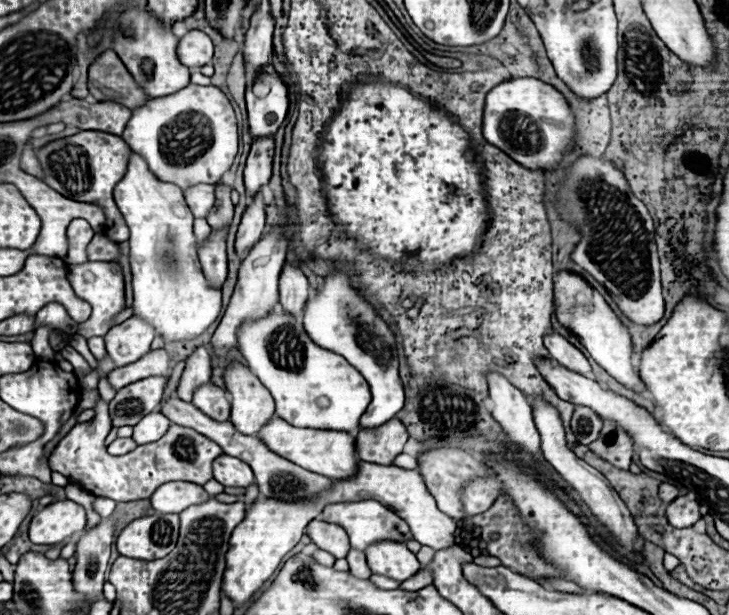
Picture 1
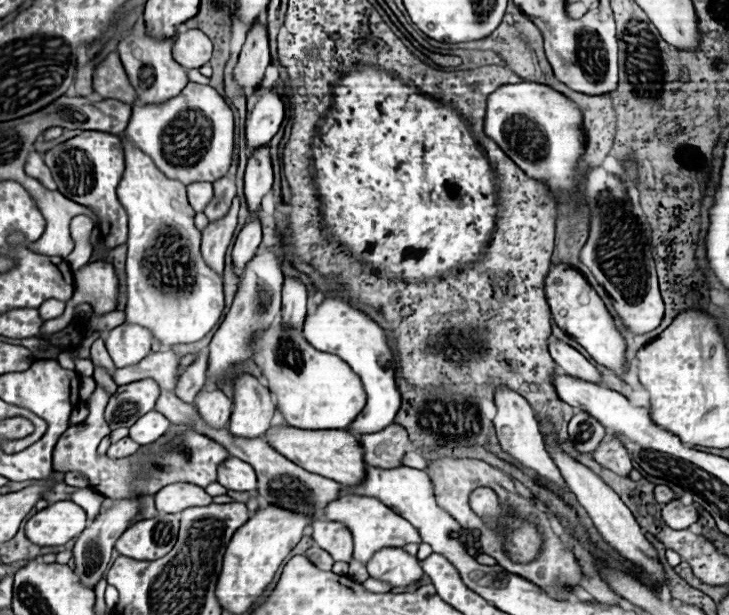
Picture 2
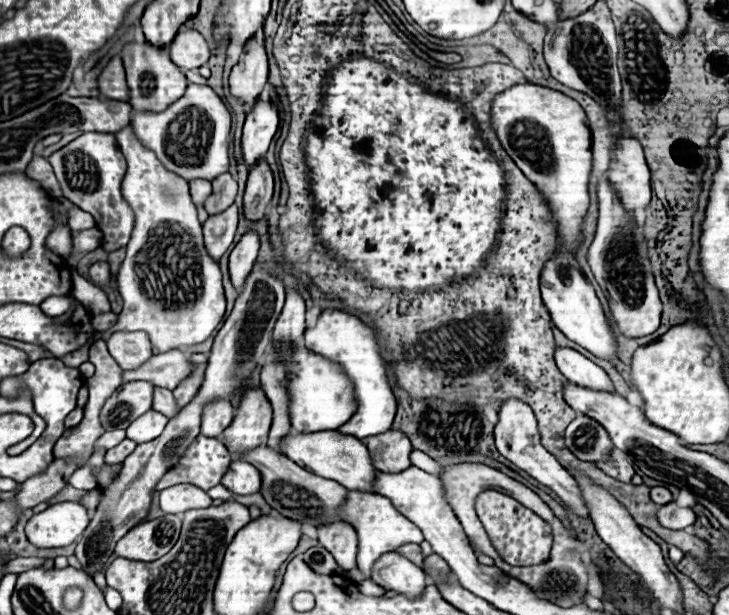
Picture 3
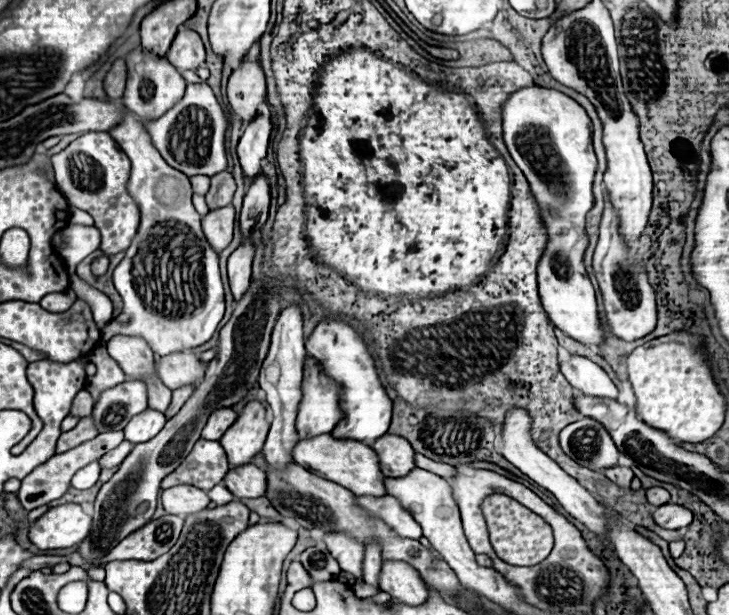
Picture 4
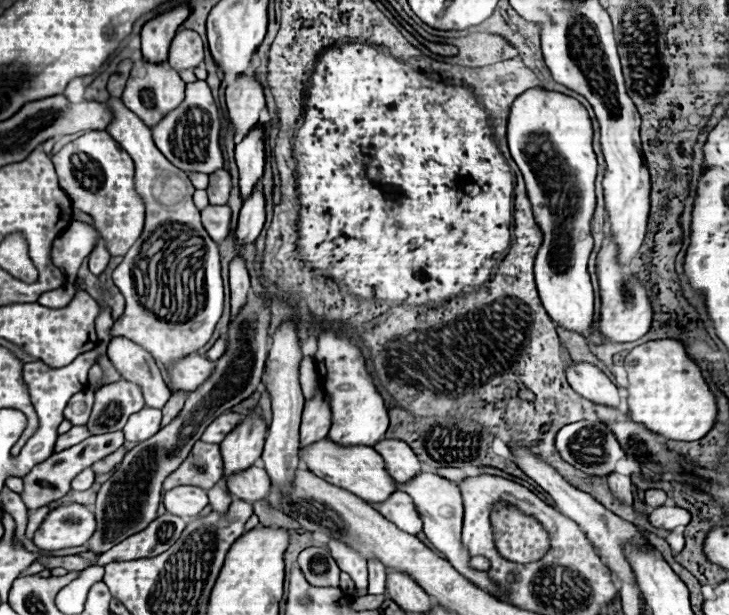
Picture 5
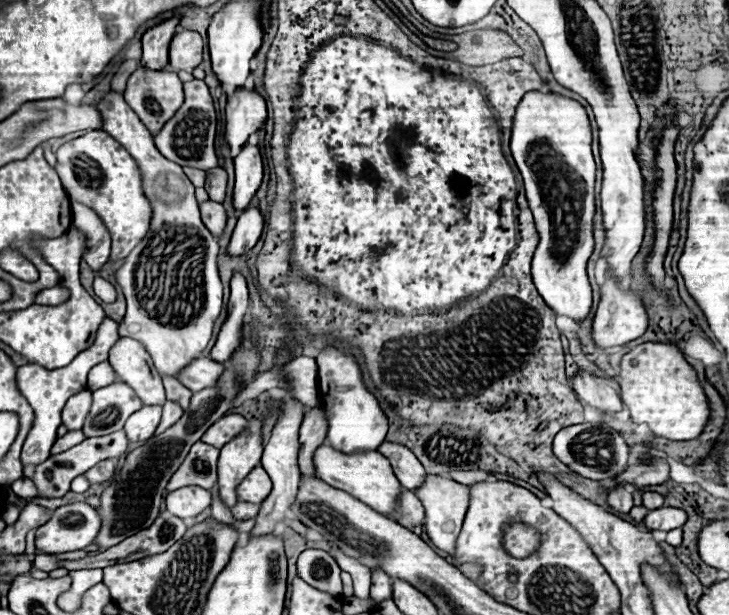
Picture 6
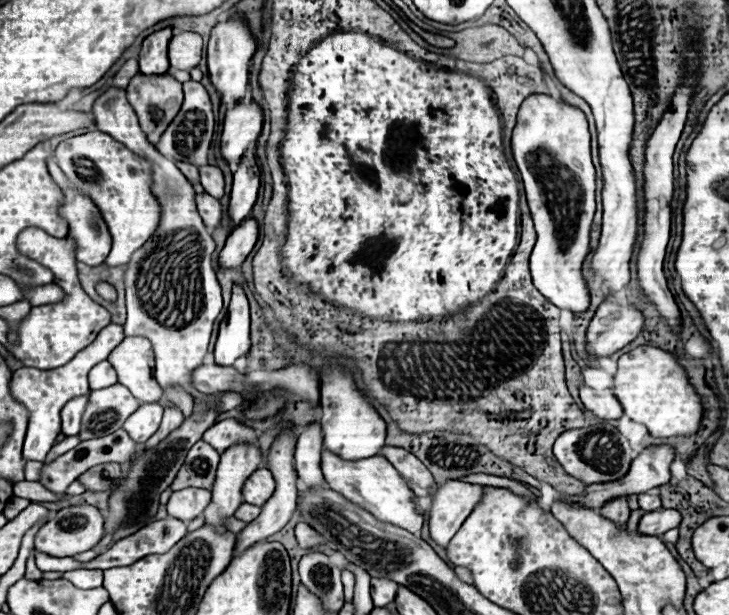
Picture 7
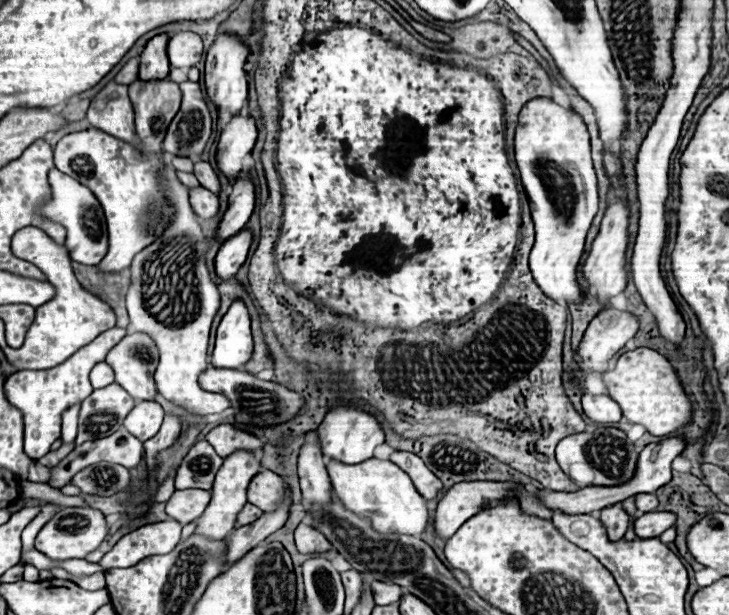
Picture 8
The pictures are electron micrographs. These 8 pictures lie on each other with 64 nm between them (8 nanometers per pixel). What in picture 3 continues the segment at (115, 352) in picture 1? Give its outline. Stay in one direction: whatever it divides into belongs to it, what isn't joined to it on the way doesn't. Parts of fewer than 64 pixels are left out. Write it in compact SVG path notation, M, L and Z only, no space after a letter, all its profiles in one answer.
M114 332L108 340L108 352L122 370L134 370L152 356L152 344L146 332Z

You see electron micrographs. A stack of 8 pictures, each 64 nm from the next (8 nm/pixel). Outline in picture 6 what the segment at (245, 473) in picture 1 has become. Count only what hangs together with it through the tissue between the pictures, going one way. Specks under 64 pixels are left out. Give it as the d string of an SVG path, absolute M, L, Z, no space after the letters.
M262 466L252 468L252 472L236 486L236 496L238 500L244 502L252 502L252 504L260 504L272 490L272 482L268 478L268 474L264 472Z

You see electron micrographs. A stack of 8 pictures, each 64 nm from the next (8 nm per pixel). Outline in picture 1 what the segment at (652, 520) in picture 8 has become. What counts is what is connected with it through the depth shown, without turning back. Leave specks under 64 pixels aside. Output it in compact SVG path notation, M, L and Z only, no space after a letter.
M680 496L678 500L674 500L668 506L666 516L668 516L670 524L676 528L690 528L702 518L700 504L696 500L686 500L686 496Z

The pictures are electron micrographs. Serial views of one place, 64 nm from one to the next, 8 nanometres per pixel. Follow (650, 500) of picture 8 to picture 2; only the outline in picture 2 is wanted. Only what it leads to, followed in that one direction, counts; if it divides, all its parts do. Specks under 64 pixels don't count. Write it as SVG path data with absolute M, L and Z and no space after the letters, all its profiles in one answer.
M664 484L656 486L654 496L656 496L656 500L658 500L660 504L668 504L668 502L672 502L672 500L676 498L676 494L672 492L672 488L668 488L668 486L664 486Z

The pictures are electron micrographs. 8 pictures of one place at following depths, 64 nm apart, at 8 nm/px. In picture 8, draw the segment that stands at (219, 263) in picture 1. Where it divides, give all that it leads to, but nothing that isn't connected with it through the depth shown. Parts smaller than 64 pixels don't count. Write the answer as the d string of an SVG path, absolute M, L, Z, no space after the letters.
M190 188L190 204L194 212L204 220L210 220L218 214L218 196L206 192L206 188Z

